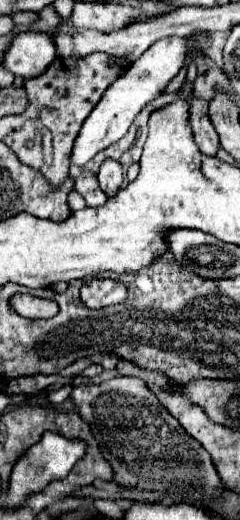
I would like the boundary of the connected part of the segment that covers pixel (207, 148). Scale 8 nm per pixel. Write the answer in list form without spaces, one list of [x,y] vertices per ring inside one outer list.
[[[193,97],[191,101],[191,127],[193,127],[193,135],[195,135],[195,143],[199,147],[199,151],[203,155],[215,155],[219,149],[219,137],[207,117],[207,107],[209,101]]]

